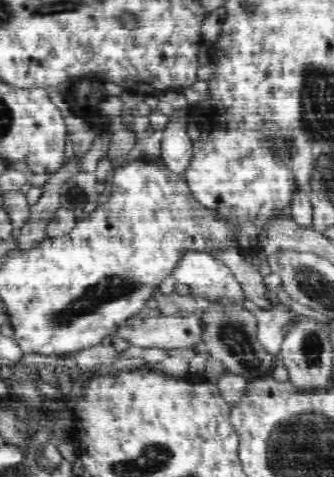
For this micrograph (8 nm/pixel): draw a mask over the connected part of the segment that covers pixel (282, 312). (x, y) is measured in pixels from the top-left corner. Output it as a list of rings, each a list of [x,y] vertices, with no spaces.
[[[245,300],[244,308],[250,311],[252,315],[256,318],[257,321],[257,341],[261,344],[261,346],[270,354],[277,357],[279,351],[281,350],[281,343],[284,339],[286,333],[284,333],[285,325],[292,319],[292,311],[289,306],[285,306],[280,304],[276,306],[274,311],[270,312],[262,312],[252,301]]]

